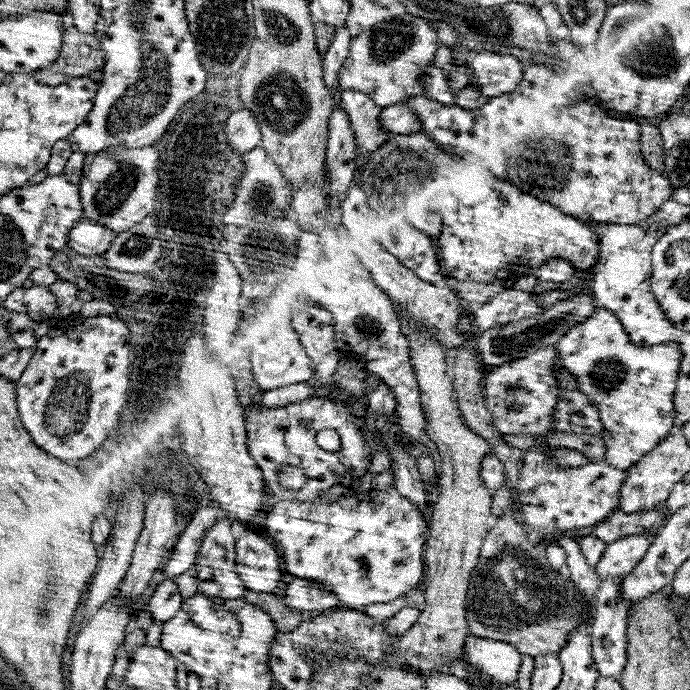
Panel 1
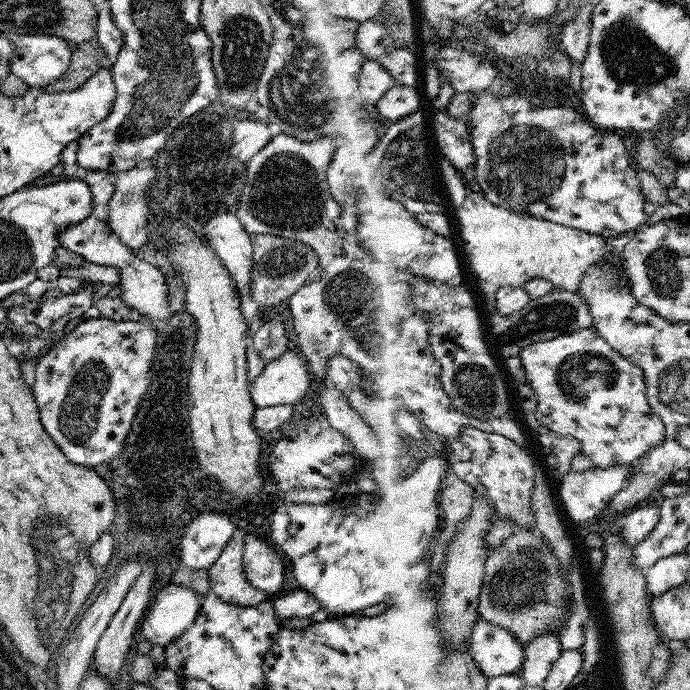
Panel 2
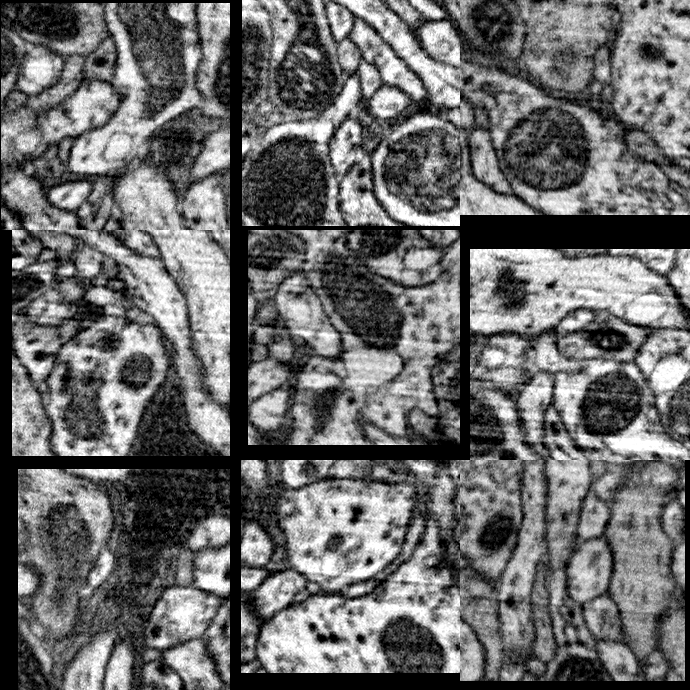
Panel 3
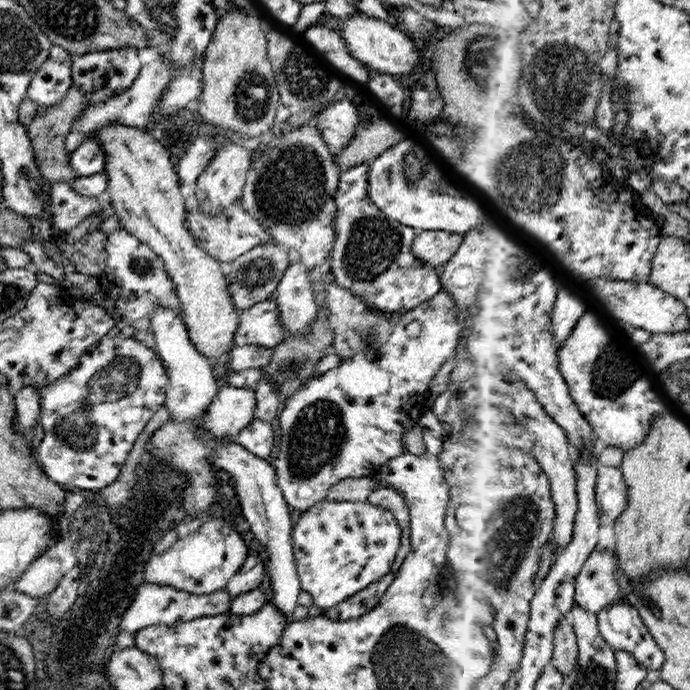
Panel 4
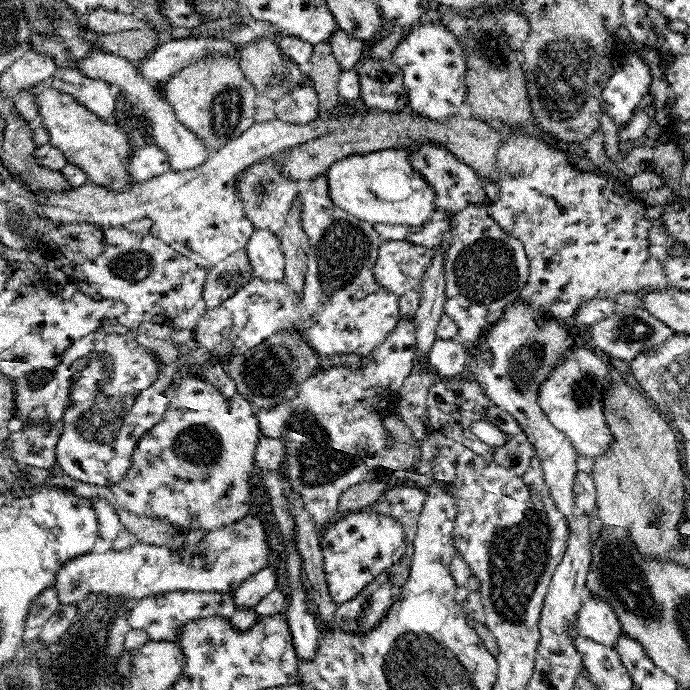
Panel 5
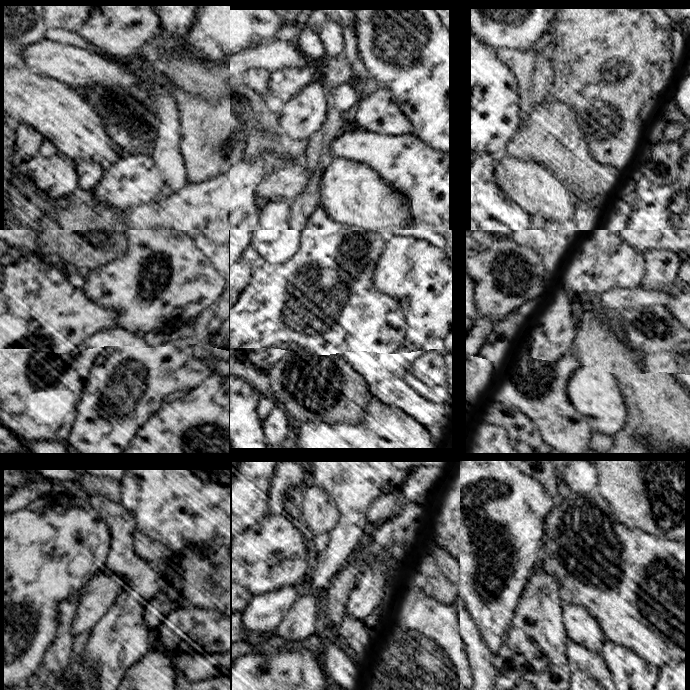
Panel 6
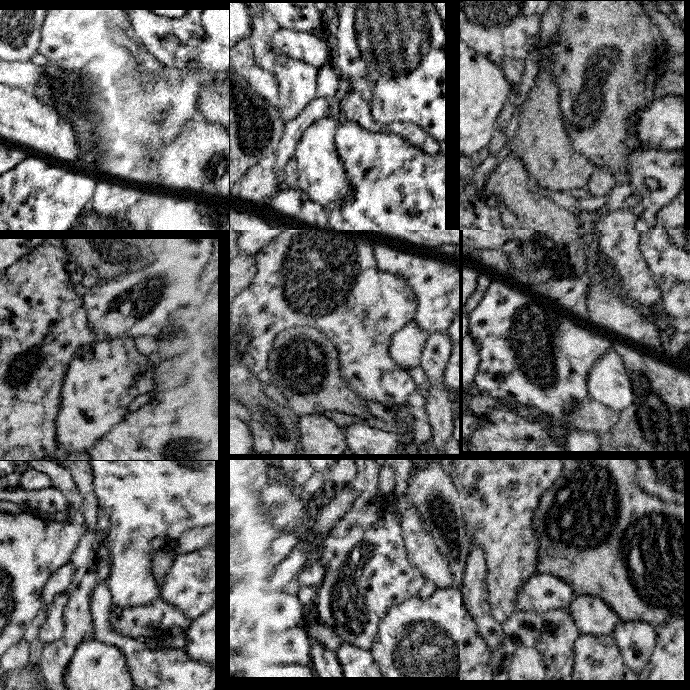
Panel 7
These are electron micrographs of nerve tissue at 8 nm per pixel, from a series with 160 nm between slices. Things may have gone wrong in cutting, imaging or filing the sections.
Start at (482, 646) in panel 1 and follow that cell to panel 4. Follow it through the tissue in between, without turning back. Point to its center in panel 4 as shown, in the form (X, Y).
(411, 655)

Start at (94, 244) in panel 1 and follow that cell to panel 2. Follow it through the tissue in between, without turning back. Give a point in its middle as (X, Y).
(143, 288)

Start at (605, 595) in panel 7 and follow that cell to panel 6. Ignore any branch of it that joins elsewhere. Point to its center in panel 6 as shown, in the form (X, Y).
(646, 591)

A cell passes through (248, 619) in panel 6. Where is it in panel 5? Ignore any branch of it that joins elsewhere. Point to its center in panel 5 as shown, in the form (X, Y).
(260, 585)

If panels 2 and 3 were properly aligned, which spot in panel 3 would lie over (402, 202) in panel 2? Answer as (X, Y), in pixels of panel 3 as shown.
(398, 209)

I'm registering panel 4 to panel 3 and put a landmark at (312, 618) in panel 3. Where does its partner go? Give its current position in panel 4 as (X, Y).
(307, 639)

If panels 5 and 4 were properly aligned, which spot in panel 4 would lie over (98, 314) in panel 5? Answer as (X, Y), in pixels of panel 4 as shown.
(117, 322)

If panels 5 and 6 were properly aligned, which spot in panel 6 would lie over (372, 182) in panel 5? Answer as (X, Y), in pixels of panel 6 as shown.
(376, 202)

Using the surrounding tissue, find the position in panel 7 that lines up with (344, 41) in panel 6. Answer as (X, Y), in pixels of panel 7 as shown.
(335, 29)

